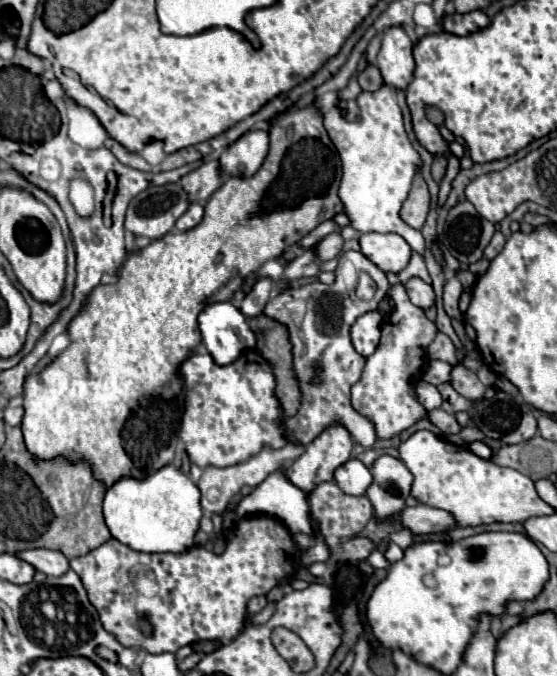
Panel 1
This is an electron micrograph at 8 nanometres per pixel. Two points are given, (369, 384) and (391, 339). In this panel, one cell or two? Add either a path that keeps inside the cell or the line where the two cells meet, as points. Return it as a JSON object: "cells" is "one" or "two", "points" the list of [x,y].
{"cells":"one","points":[[377,361]]}

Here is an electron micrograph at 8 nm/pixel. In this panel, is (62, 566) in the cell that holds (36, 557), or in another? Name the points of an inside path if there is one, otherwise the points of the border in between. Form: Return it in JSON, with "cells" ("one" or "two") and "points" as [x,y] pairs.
{"cells":"one","points":[[53,569]]}

